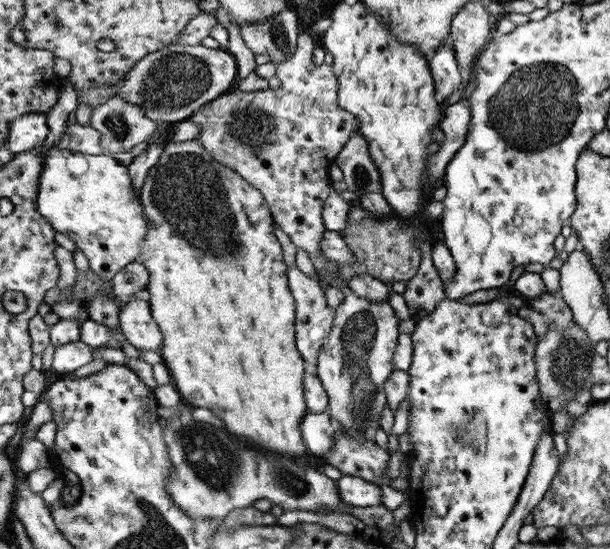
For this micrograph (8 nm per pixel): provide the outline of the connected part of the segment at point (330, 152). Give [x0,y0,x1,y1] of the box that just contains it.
[188,31,358,273]

